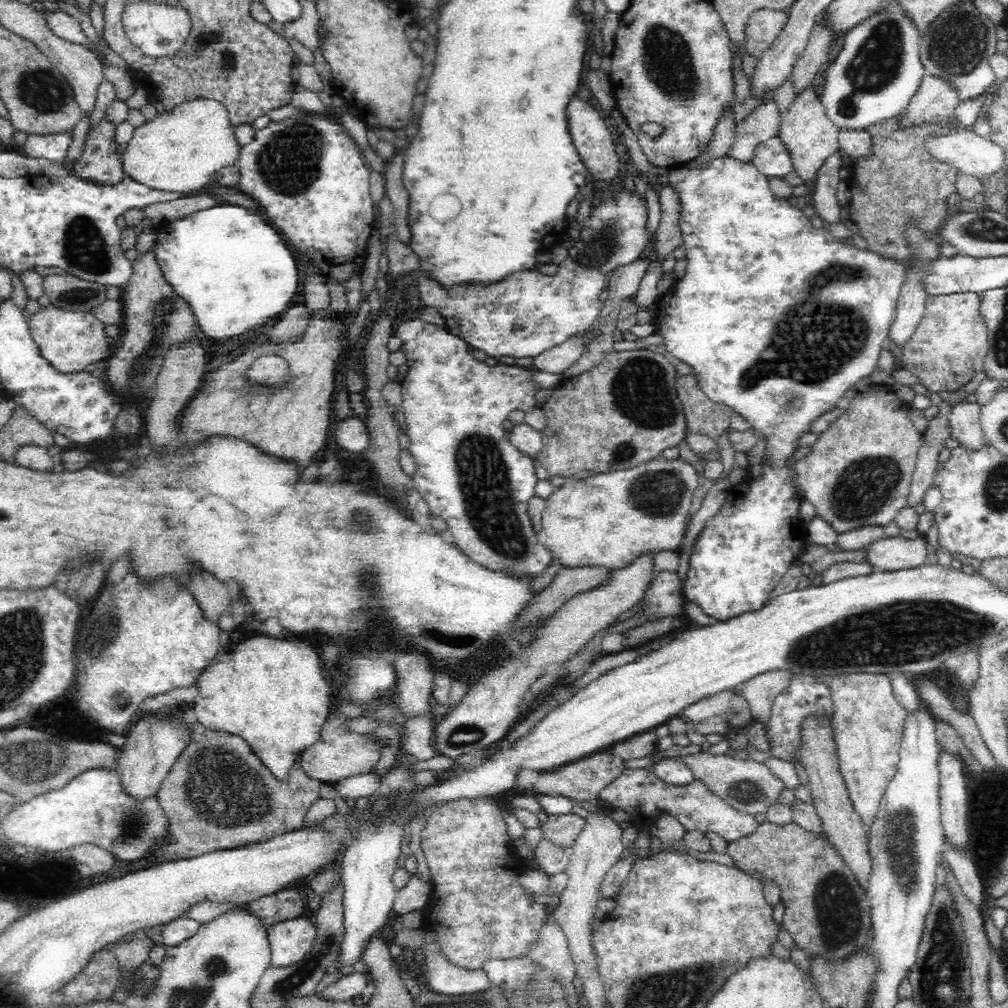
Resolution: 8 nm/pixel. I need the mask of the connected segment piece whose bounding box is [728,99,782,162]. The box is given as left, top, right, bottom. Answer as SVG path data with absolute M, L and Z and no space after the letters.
M774 99L746 112L736 129L736 141L728 156L742 162L753 161L757 147L779 136L781 112Z

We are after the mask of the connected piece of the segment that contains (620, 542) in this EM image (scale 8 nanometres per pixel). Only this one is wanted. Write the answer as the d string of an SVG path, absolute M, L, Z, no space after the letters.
M656 458L616 472L596 473L585 479L572 480L545 500L546 508L542 511L540 537L564 567L604 567L623 569L633 563L640 555L652 555L660 551L679 551L690 521L692 496L696 495L699 483L698 472L683 458Z

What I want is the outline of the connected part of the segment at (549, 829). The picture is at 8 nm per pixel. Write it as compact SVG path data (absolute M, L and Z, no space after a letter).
M574 813L565 815L548 815L542 824L543 838L551 840L558 846L571 847L575 838L583 831L586 819Z

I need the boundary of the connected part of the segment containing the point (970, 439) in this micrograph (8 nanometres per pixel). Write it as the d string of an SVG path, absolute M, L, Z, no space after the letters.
M961 402L954 405L948 415L952 438L957 438L968 450L978 450L986 444L980 413L980 405Z

